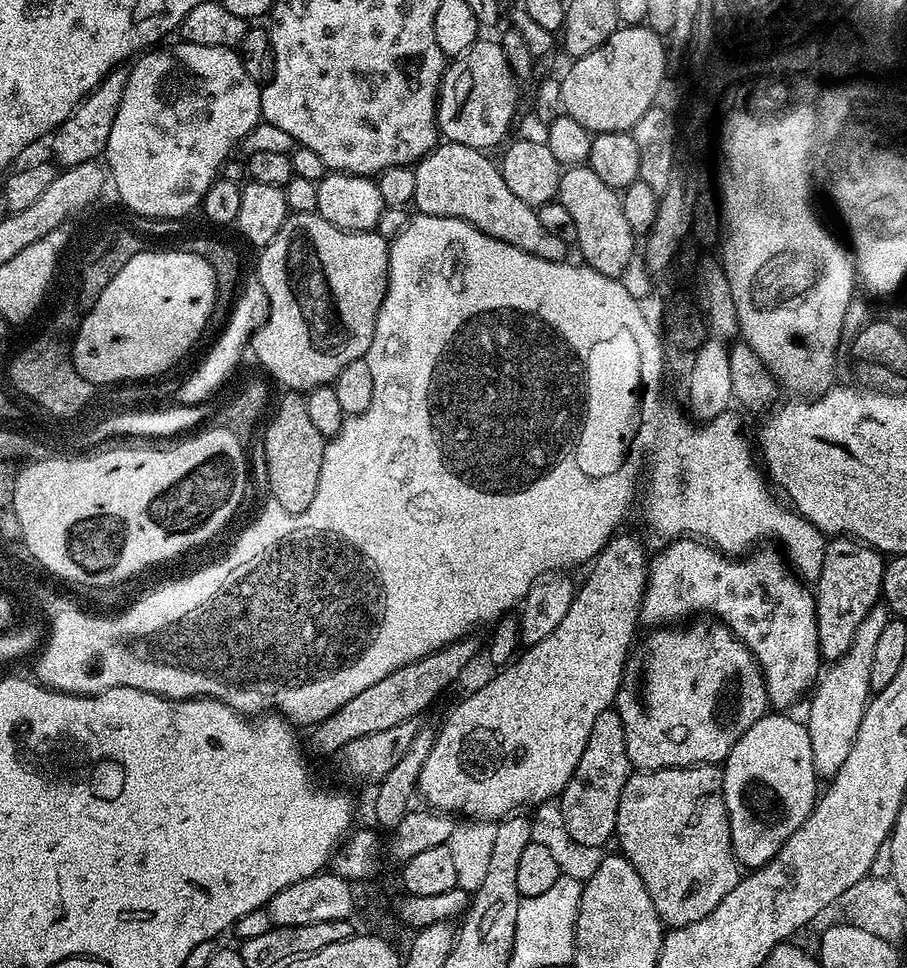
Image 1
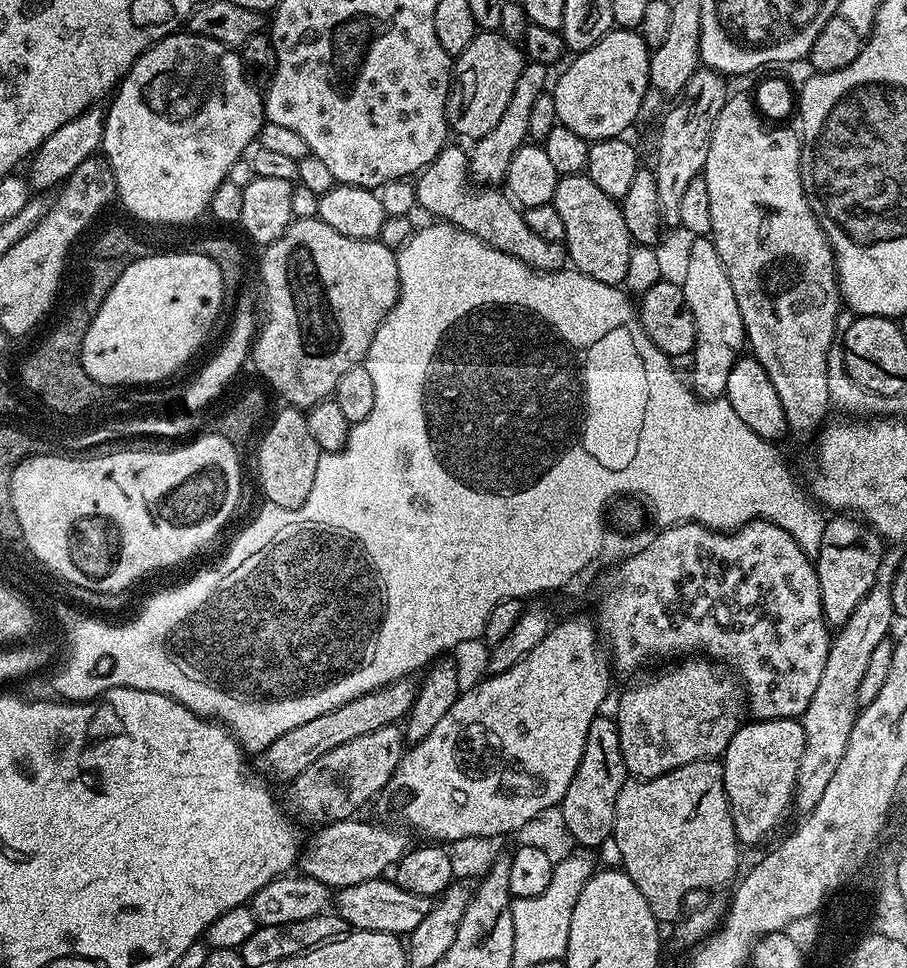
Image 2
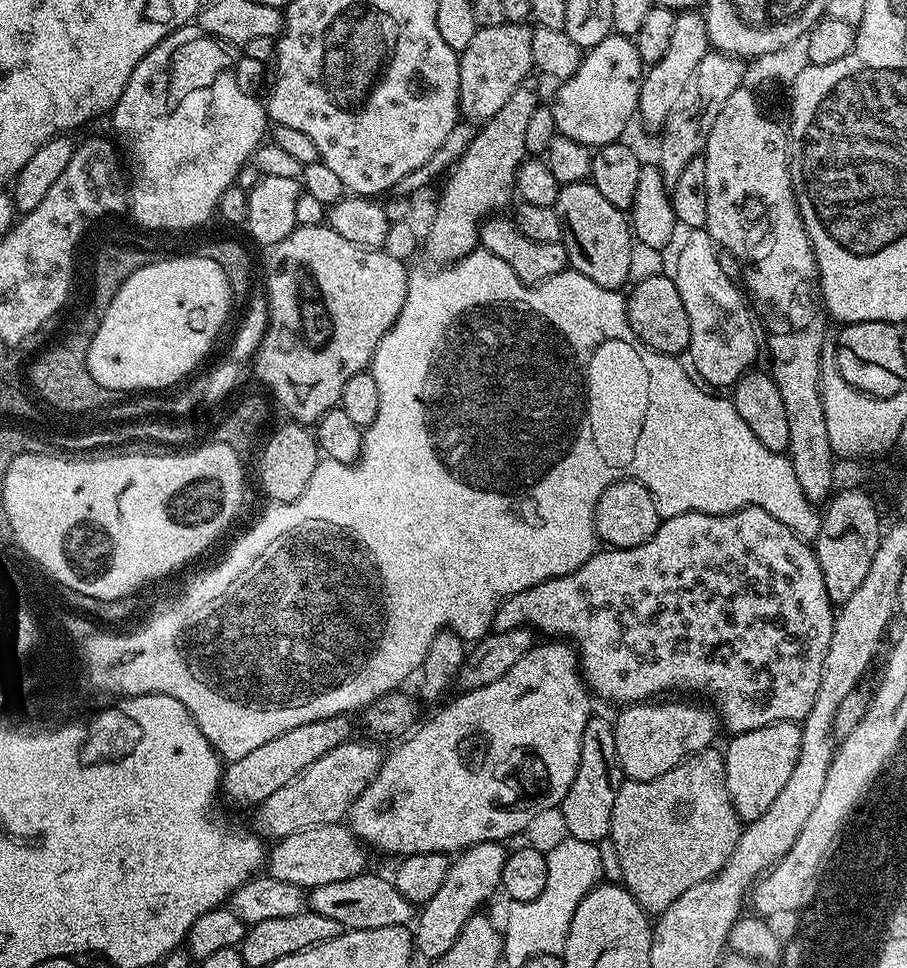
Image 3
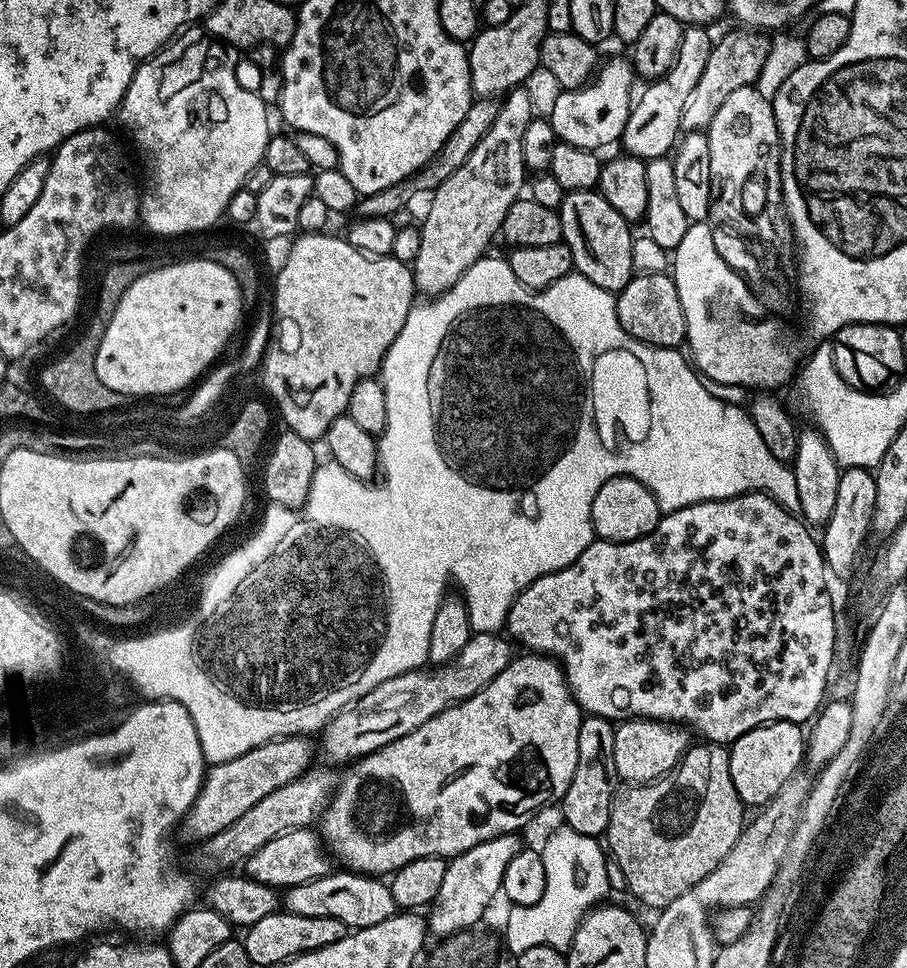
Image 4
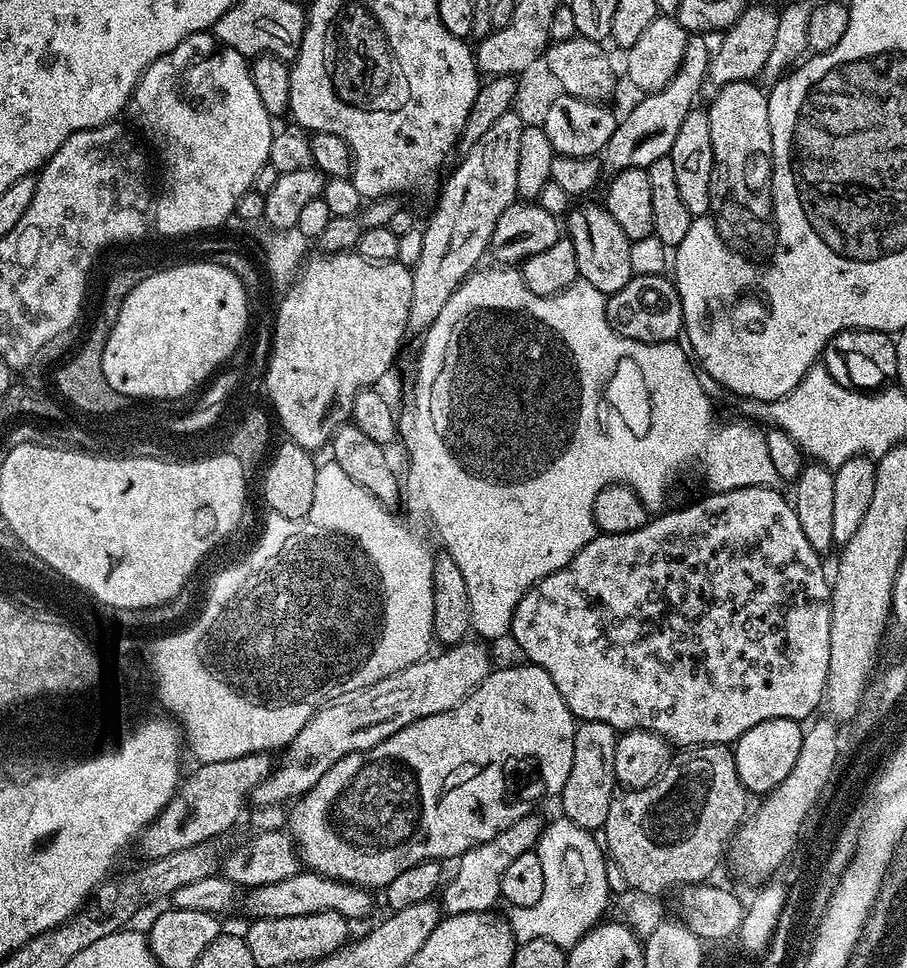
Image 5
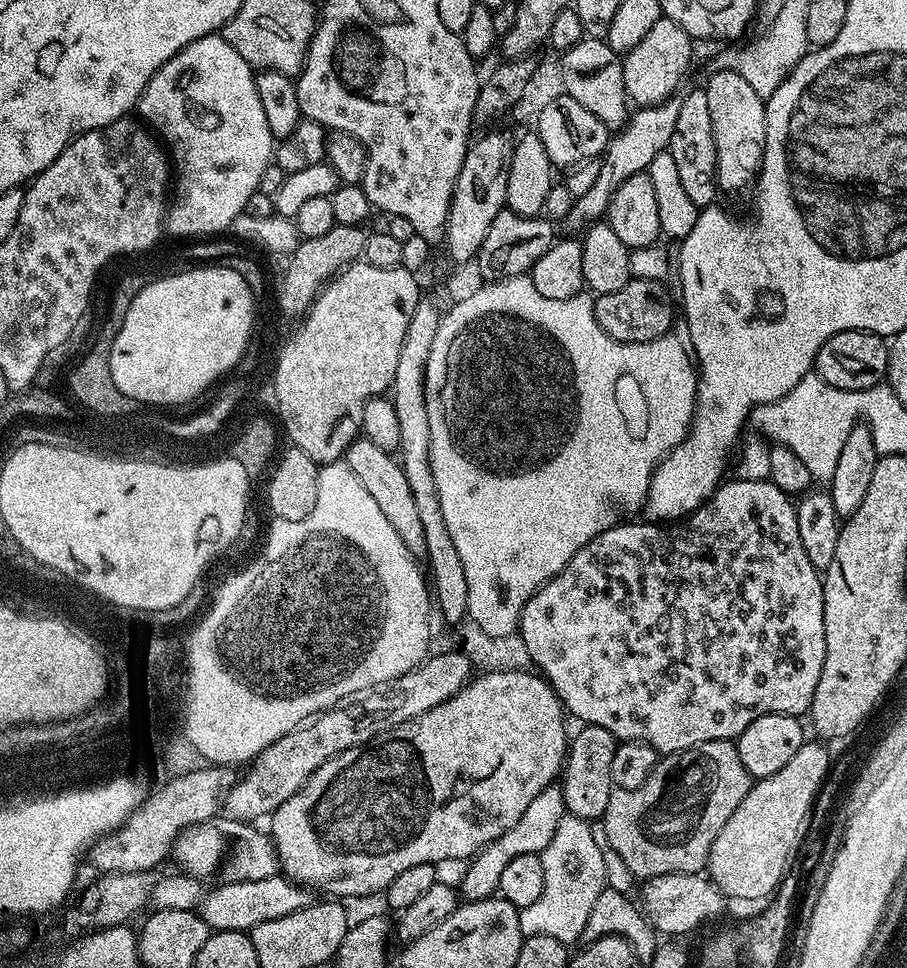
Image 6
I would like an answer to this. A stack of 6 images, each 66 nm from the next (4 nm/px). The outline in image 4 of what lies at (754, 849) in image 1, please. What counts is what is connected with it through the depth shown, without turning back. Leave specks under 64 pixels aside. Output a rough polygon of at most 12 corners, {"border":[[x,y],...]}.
{"border":[[763,724],[728,748],[746,806],[769,804],[801,771],[806,732]]}

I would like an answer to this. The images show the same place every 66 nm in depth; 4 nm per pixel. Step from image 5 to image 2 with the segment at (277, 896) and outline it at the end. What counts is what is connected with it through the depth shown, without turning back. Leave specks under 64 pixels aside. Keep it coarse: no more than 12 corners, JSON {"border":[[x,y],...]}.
{"border":[[381,878],[339,889],[334,911],[357,932],[404,938],[431,896]]}

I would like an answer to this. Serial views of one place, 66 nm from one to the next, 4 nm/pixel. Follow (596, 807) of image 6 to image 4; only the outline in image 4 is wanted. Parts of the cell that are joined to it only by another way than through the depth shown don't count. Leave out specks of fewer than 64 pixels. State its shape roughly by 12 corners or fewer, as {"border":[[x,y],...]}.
{"border":[[580,721],[578,766],[558,808],[578,834],[608,831],[616,724]]}

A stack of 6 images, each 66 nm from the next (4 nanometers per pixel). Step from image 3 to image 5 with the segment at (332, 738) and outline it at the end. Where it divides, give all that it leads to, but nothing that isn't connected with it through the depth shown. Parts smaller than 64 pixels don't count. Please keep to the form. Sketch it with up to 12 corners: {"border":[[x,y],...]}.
{"border":[[267,752],[200,764],[140,833],[148,860],[239,818],[272,773]]}

